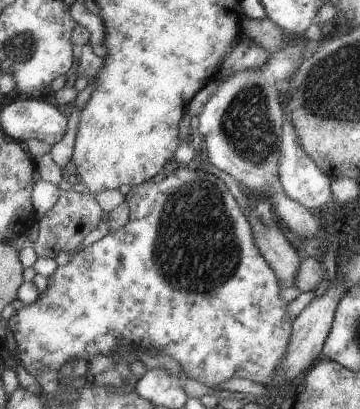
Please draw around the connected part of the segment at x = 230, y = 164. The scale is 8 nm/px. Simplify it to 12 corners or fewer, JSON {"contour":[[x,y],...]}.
{"contour":[[261,70],[224,78],[197,118],[210,165],[266,191],[301,239],[324,235],[278,185],[282,105]]}

